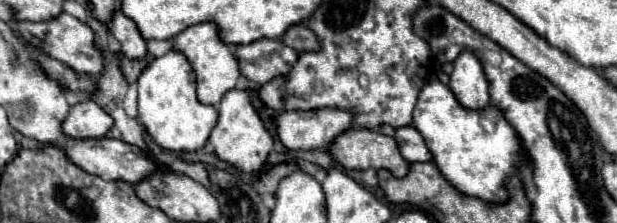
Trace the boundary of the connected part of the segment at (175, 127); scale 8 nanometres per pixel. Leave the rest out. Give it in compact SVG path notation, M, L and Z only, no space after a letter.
M168 50L164 56L154 58L138 78L138 112L140 122L154 142L166 150L200 150L208 142L212 126L216 124L218 110L200 104L196 98L196 78L190 62L178 50Z

